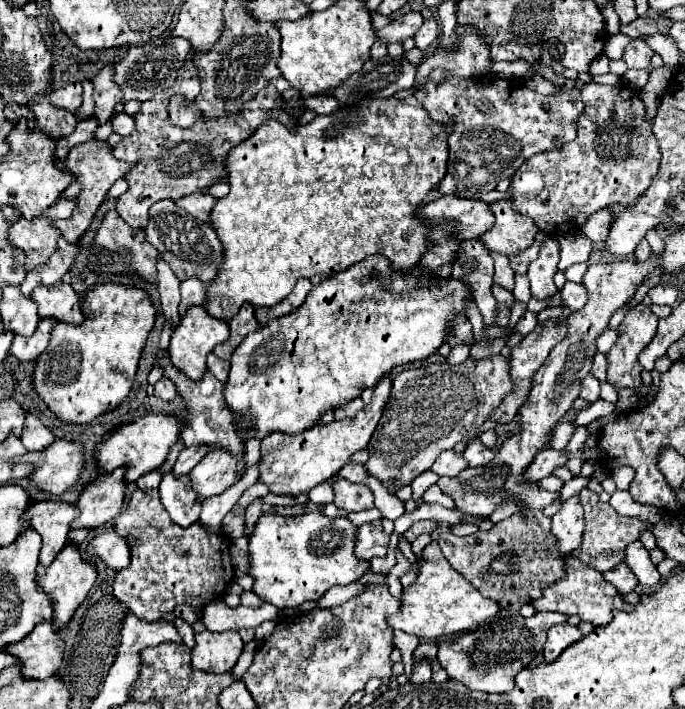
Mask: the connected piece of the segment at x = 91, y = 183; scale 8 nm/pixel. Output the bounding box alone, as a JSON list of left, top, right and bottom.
[55,138,133,242]

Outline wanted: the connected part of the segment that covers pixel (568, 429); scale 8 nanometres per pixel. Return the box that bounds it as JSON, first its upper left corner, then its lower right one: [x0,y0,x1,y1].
[549,422,577,448]

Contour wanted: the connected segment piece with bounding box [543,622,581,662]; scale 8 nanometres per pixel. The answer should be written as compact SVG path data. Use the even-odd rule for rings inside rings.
M557 624L549 630L549 636L547 636L547 644L543 648L543 656L545 656L545 662L553 662L569 644L573 644L577 638L581 638L581 632L577 626L571 626L571 624Z

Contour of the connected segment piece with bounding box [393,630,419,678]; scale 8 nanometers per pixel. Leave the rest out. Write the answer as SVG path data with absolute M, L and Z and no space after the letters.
M395 630L395 632L393 632L393 642L395 642L395 646L401 650L401 654L403 654L405 676L411 678L411 668L413 668L413 660L411 660L411 658L413 658L415 648L419 646L419 640L417 640L417 636L411 636L411 634L405 634L405 632Z

